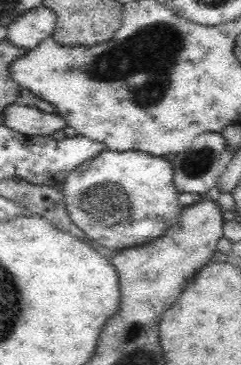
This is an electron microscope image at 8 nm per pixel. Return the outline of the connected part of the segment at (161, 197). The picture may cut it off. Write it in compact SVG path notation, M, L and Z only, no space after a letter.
M106 149L101 151L96 157L90 158L80 164L72 173L69 173L68 177L63 181L61 188L63 190L64 205L71 221L82 229L92 241L96 241L108 249L113 249L115 252L130 249L131 246L141 246L142 244L150 243L152 240L162 237L170 226L174 226L175 223L178 222L182 206L178 201L179 191L174 185L173 175L174 172L171 162L162 158L162 156L152 156L151 154L140 150L128 150L122 152Z

